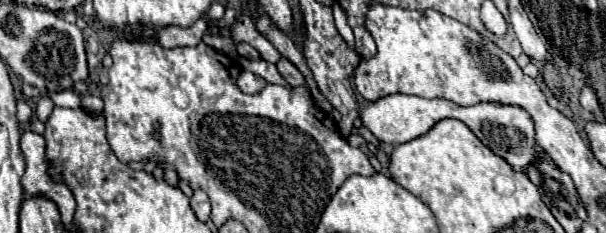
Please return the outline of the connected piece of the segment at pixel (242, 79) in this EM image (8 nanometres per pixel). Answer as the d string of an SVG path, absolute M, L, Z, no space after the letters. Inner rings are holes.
M242 71L242 75L238 77L238 87L244 93L260 93L266 87L266 81L250 71Z

